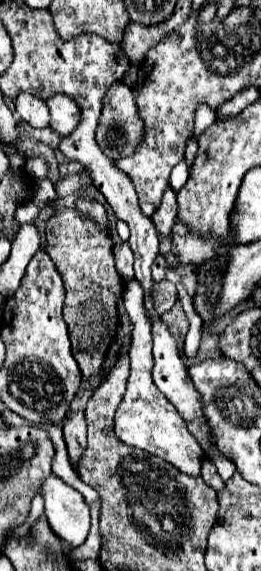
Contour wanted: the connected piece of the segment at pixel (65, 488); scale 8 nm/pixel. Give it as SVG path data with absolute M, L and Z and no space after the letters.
M55 475L43 483L41 493L45 497L45 515L51 529L71 547L85 543L89 533L89 507L83 495Z

